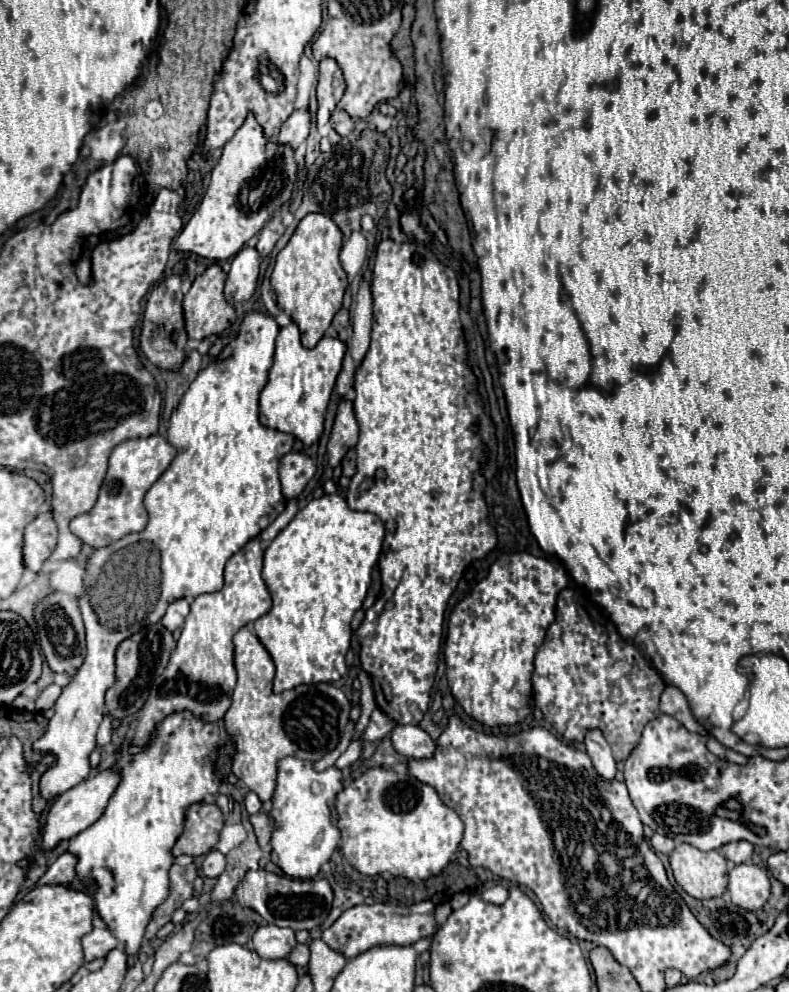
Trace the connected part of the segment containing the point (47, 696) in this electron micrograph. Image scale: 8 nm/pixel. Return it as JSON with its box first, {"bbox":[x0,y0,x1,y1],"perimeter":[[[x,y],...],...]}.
{"bbox":[36,684,62,712],"perimeter":[[[50,684],[50,686],[46,687],[36,700],[36,711],[44,712],[48,710],[48,708],[52,708],[54,702],[58,700],[60,692],[62,692],[62,688],[56,686],[56,684]]]}

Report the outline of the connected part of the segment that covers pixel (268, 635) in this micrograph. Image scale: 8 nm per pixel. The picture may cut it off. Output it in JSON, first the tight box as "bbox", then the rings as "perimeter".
{"bbox":[254,494,384,692],"perimeter":[[[336,494],[322,496],[308,502],[290,524],[270,542],[264,552],[262,578],[272,594],[272,610],[254,622],[256,636],[270,652],[276,664],[274,692],[296,688],[300,684],[336,682],[346,674],[346,652],[350,648],[350,622],[372,584],[372,570],[378,562],[384,540],[384,524],[378,516],[370,512],[354,512],[348,508],[346,500]]]}

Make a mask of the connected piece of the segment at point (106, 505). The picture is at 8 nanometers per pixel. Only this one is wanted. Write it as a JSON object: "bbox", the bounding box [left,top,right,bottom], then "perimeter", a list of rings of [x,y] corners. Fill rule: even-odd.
{"bbox":[70,434,178,548],"perimeter":[[[154,434],[148,438],[132,438],[118,444],[110,454],[108,474],[100,488],[96,506],[90,512],[80,514],[70,522],[72,534],[76,534],[84,544],[92,548],[102,548],[120,540],[130,532],[142,532],[148,522],[148,514],[142,504],[144,494],[164,474],[164,470],[174,460],[176,452],[178,450],[160,434]],[[124,502],[126,502],[126,518],[124,518]]]}

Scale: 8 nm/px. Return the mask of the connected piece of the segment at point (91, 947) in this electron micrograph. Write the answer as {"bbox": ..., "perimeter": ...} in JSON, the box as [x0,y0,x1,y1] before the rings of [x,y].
{"bbox":[82,928,118,962],"perimeter":[[[94,928],[90,934],[86,934],[82,938],[82,948],[84,948],[86,962],[92,962],[94,958],[106,956],[116,946],[118,946],[118,940],[106,928]]]}

